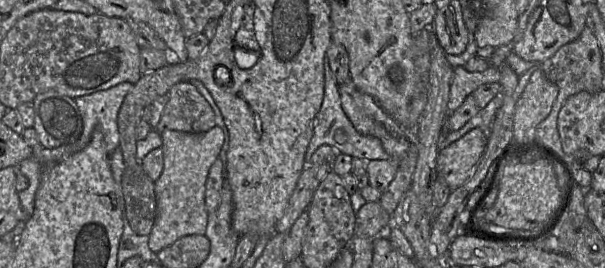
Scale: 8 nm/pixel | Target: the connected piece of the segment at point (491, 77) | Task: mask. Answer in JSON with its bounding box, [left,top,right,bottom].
[447,67,500,113]

